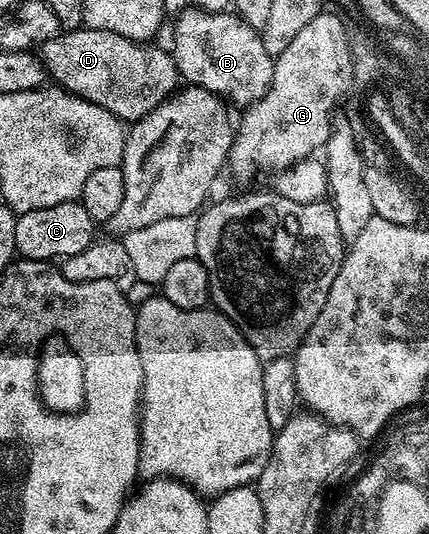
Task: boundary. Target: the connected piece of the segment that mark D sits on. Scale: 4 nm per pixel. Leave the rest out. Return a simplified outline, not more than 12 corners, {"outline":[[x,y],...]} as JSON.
{"outline":[[107,30],[37,55],[72,95],[125,123],[174,94],[174,56]]}

